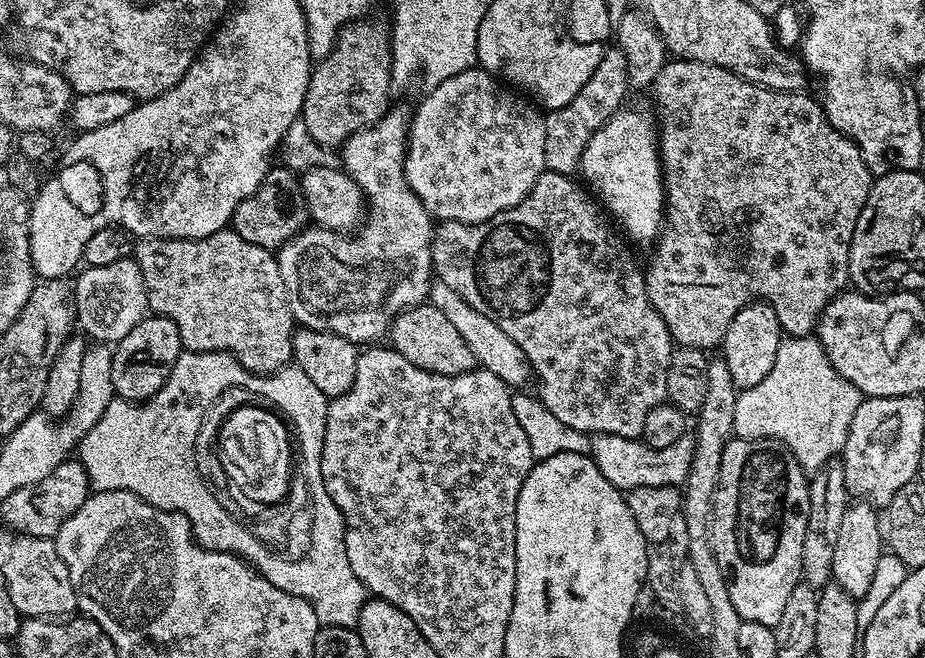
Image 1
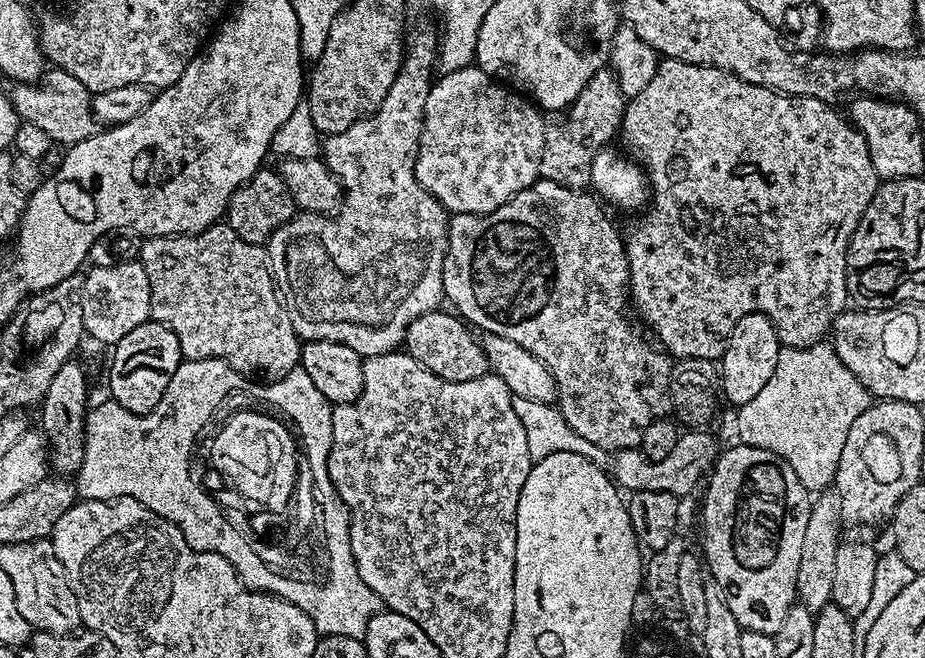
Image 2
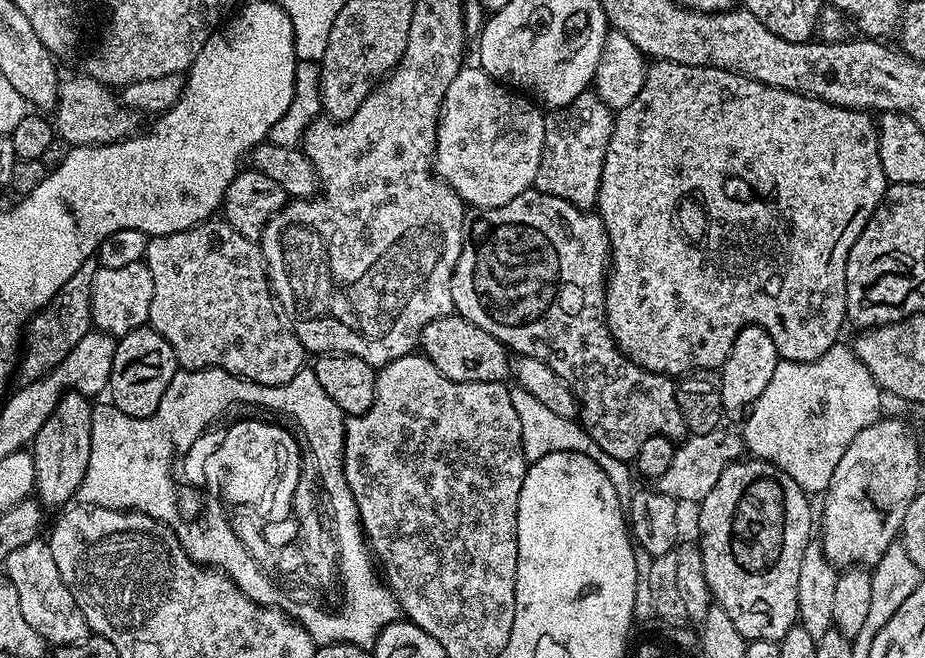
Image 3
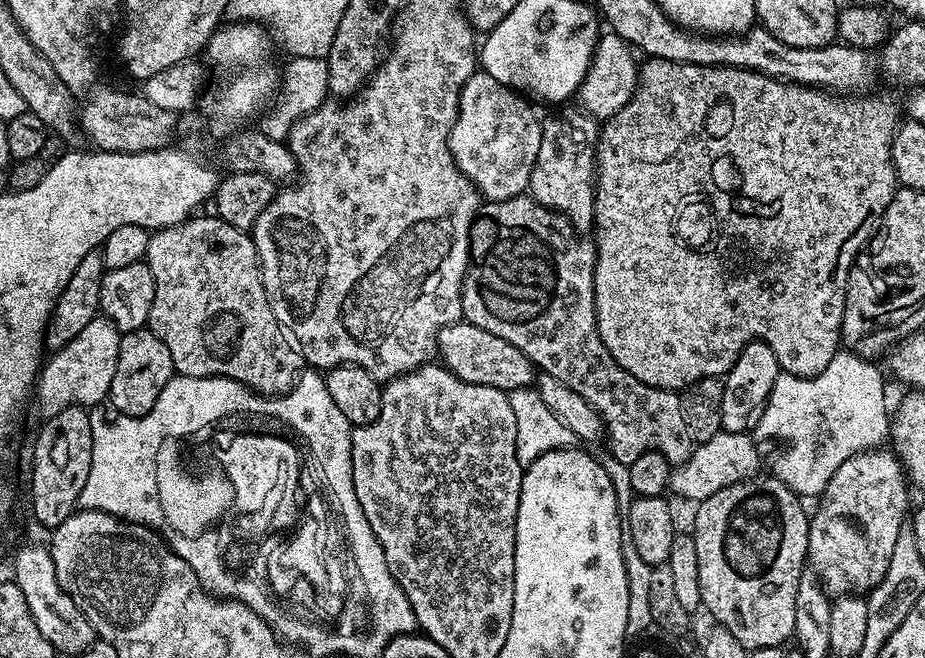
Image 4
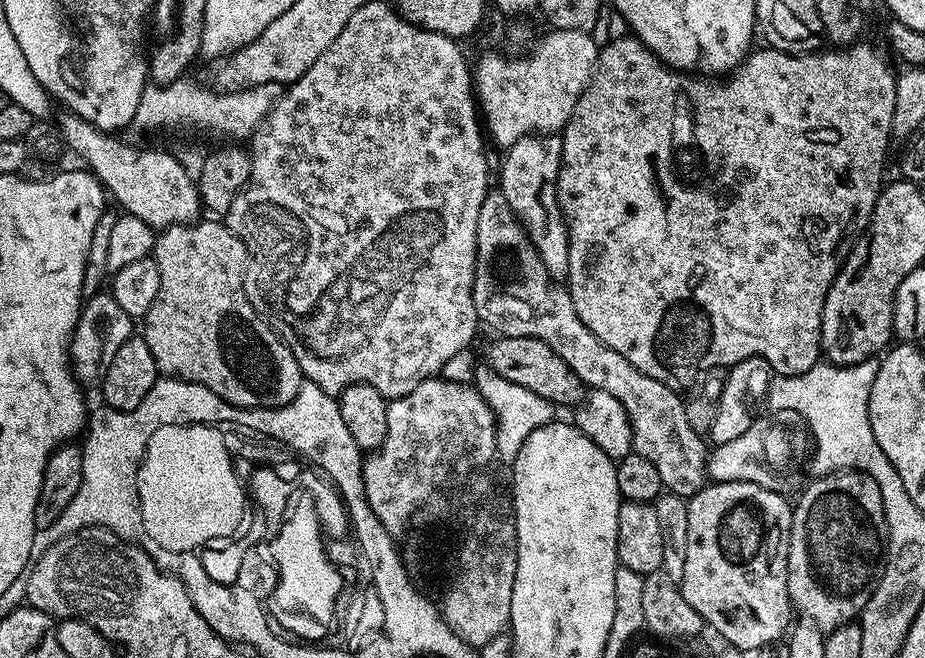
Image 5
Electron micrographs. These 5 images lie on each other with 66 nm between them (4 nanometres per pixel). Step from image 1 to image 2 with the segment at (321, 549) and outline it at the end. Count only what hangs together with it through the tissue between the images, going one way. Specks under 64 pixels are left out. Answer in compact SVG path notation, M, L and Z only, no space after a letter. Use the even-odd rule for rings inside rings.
M304 458L304 468L310 468L312 474L316 476L318 492L320 492L320 496L324 500L324 518L326 518L326 530L328 530L328 538L330 538L332 574L330 574L330 580L322 588L316 588L316 586L310 586L310 584L288 582L288 580L282 580L282 578L274 576L272 572L264 570L264 566L254 556L254 552L250 552L246 542L232 528L230 528L230 544L216 544L213 553L222 554L222 558L226 558L226 562L230 562L230 566L234 566L234 570L240 575L240 581L246 587L257 592L270 592L272 595L298 606L298 610L305 612L310 618L310 622L314 622L316 631L320 636L346 634L350 638L363 640L366 630L370 626L370 618L374 618L376 613L381 611L380 599L378 594L374 594L374 590L370 590L370 586L366 586L366 582L362 582L362 586L354 586L356 582L350 582L350 584L346 582L346 572L348 572L346 564L354 566L350 568L354 574L358 574L358 566L354 562L354 554L350 550L348 507L342 502L342 498L336 492L335 486L330 482L328 460L309 462Z

